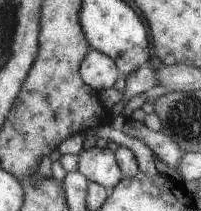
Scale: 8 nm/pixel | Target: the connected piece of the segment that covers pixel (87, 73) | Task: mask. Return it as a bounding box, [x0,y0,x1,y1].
[80,48,121,92]

